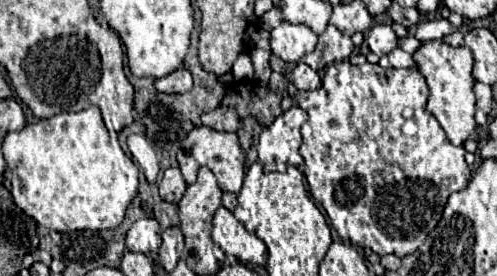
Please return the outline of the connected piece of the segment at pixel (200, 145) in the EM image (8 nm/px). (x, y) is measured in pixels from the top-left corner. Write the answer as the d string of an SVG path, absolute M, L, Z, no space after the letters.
M207 126L193 128L187 134L187 138L181 142L181 148L177 152L177 160L179 160L179 168L181 168L181 174L183 174L183 180L187 184L193 184L195 178L197 178L199 168L207 166L215 174L215 178L219 182L219 188L223 192L239 194L241 184L243 184L243 174L245 174L245 154L243 154L243 150L239 146L237 134L217 132L217 130L211 130Z

